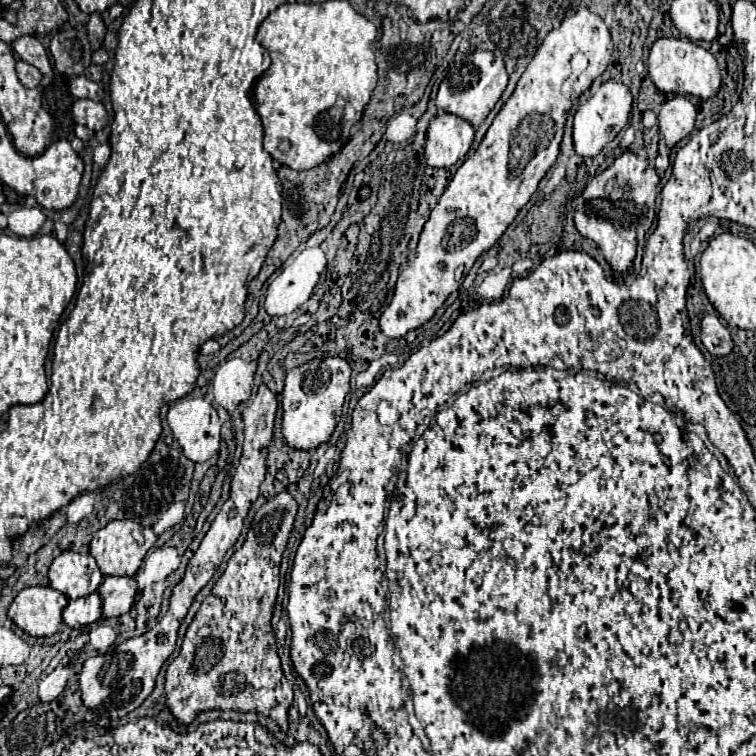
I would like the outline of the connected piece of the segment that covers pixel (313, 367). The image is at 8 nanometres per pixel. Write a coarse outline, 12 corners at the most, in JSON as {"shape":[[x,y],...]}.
{"shape":[[312,359],[286,375],[282,435],[326,443],[342,417],[350,365]]}

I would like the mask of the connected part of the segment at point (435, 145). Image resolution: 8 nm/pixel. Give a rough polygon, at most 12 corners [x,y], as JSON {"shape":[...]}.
{"shape":[[442,111],[428,125],[424,159],[450,167],[470,151],[474,127]]}

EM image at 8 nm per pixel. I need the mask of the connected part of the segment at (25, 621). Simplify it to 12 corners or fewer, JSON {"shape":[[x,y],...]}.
{"shape":[[26,587],[8,617],[24,633],[48,637],[62,623],[66,595]]}

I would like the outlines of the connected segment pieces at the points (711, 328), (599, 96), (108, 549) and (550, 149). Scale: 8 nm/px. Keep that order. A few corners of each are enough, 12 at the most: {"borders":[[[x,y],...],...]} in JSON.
{"borders":[[[704,315],[700,339],[714,357],[734,347],[728,327],[716,315]],[[602,87],[574,115],[574,151],[598,155],[628,125],[632,95]],[[110,521],[90,555],[102,575],[136,575],[152,527]],[[588,9],[546,35],[430,211],[380,331],[428,323],[556,161],[606,71]]]}

